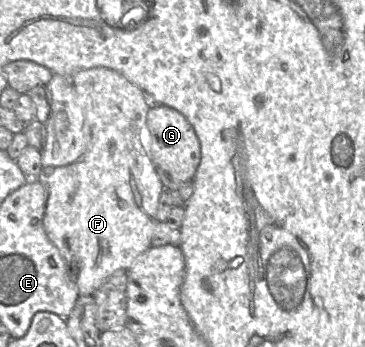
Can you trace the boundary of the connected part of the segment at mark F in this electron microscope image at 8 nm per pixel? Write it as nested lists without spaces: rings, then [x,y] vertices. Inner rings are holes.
[[[96,67],[77,71],[69,75],[54,74],[45,85],[50,104],[50,117],[44,126],[46,127],[46,143],[41,152],[42,170],[38,181],[48,190],[43,225],[48,239],[59,250],[62,258],[69,266],[69,277],[77,283],[79,296],[93,296],[102,283],[117,270],[127,270],[133,261],[152,245],[151,240],[159,221],[156,218],[158,202],[164,185],[160,181],[150,156],[145,152],[140,133],[142,128],[147,128],[146,120],[150,109],[144,101],[143,90],[128,81],[122,74],[114,70]]]

